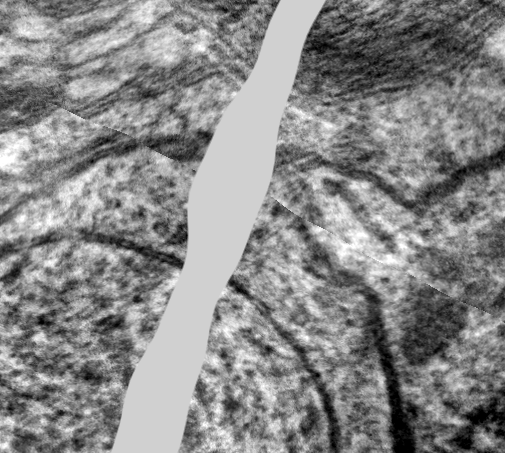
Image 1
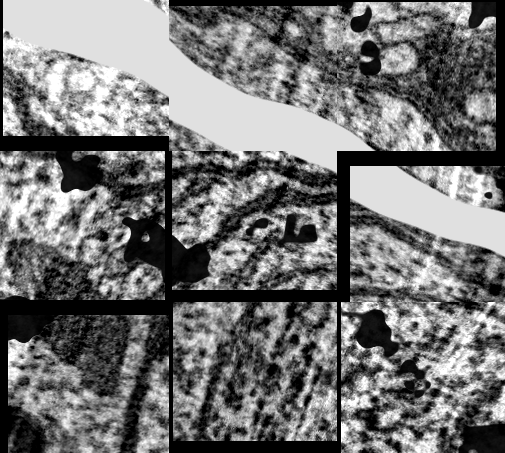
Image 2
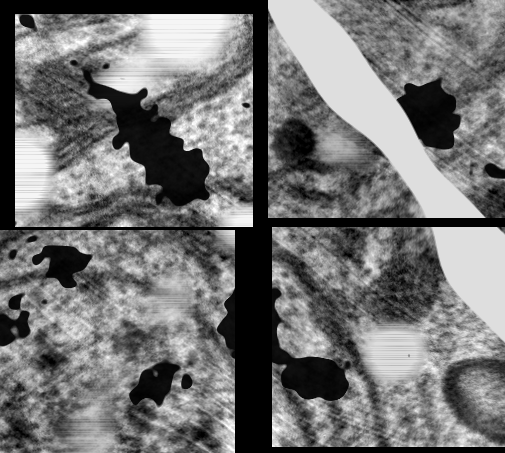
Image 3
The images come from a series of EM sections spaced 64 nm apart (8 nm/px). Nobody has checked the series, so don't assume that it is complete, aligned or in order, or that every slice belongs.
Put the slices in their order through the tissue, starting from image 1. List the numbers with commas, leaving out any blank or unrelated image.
1, 2, 3

